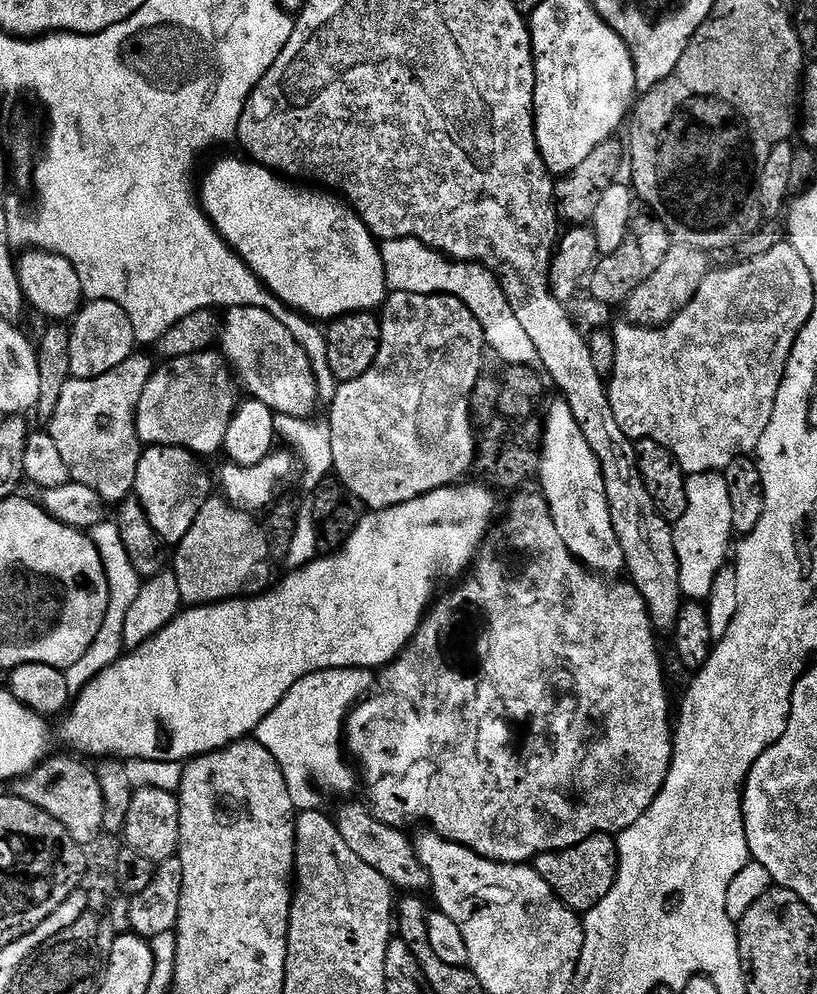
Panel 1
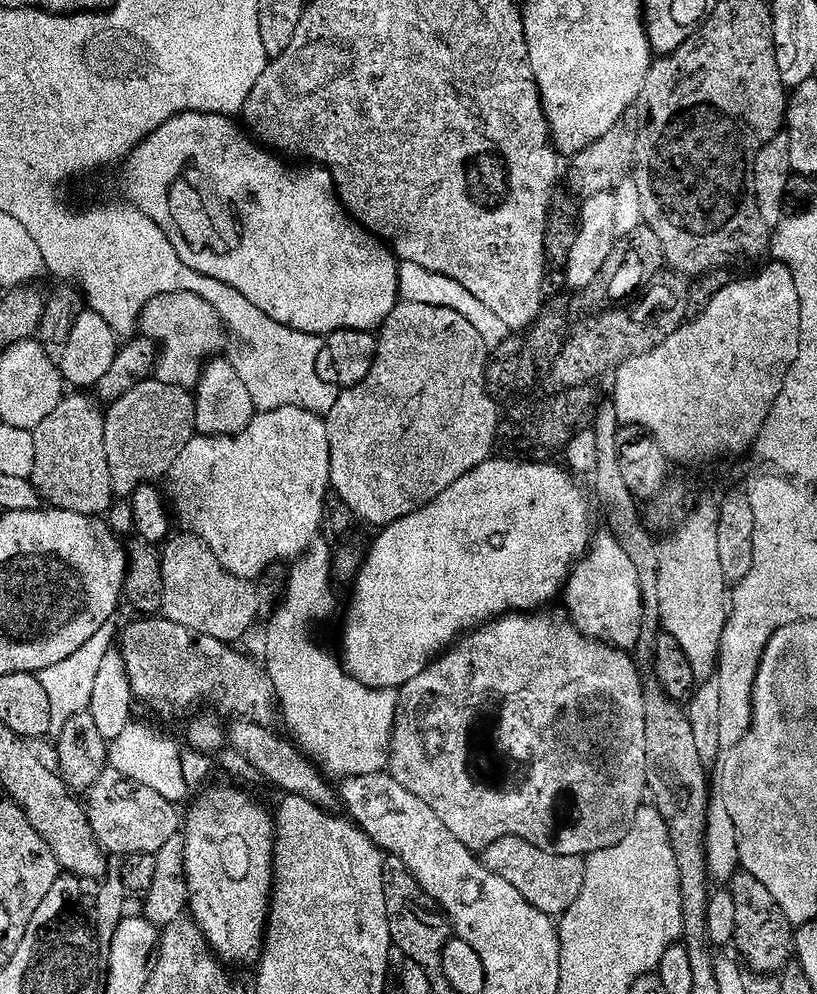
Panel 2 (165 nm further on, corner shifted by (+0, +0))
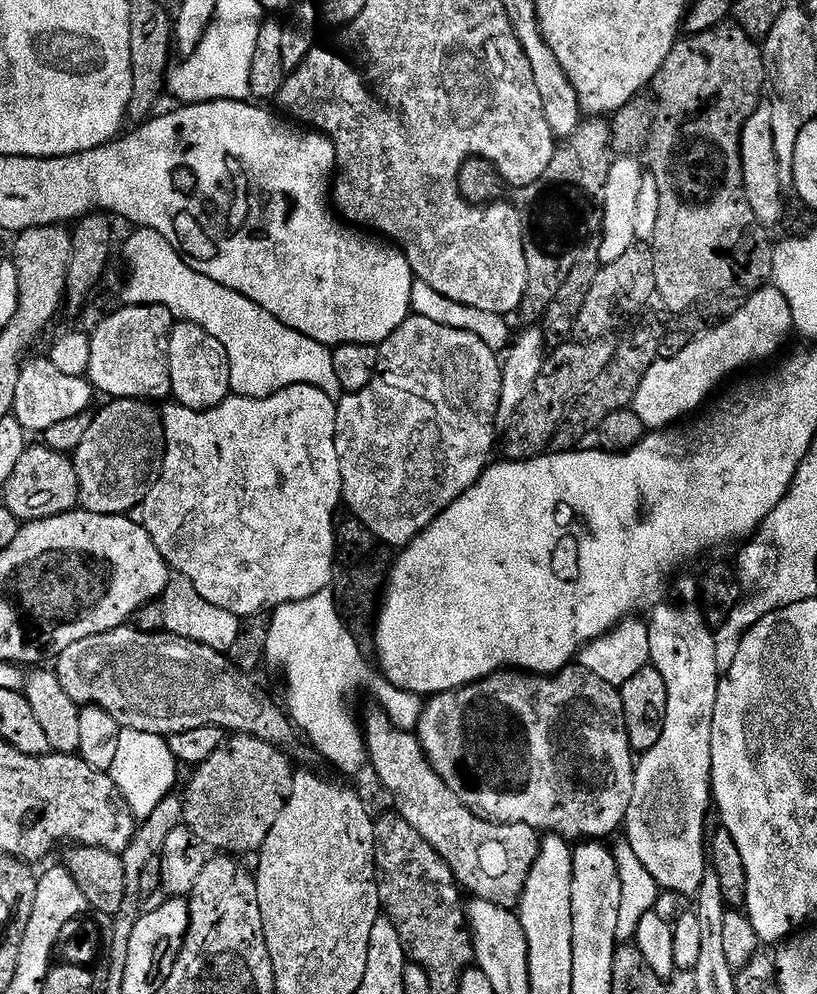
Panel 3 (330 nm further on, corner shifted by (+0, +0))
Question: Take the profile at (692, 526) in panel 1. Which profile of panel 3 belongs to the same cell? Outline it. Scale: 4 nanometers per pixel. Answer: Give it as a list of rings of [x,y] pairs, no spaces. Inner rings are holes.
[[[665,602],[651,609],[652,620],[647,621],[650,630],[651,667],[656,668],[662,678],[666,678],[666,718],[662,726],[662,738],[636,760],[634,774],[634,798],[630,798],[630,810],[622,825],[626,843],[638,854],[638,862],[661,889],[677,892],[680,896],[695,897],[700,891],[704,873],[710,860],[706,855],[706,834],[708,808],[713,807],[712,798],[712,759],[710,758],[710,734],[714,726],[714,702],[718,698],[718,686],[722,670],[718,658],[714,658],[716,638],[703,611],[688,604]]]

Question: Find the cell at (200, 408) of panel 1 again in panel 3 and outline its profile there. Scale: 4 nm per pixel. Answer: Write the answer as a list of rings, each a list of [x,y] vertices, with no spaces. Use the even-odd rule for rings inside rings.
[[[109,399],[108,404],[100,413],[95,413],[90,422],[90,430],[86,430],[86,435],[82,437],[82,442],[78,442],[76,451],[74,453],[74,463],[76,466],[76,473],[78,474],[78,486],[80,487],[80,502],[79,507],[86,512],[93,512],[94,514],[106,514],[107,516],[122,516],[125,514],[132,514],[143,505],[146,494],[150,494],[150,490],[154,485],[160,483],[160,471],[164,465],[164,453],[166,445],[164,443],[164,417],[158,411],[155,403],[147,400],[114,400]]]

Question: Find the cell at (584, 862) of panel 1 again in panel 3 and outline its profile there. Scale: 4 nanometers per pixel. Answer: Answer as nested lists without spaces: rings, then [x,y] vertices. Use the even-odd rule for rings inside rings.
[[[383,711],[363,717],[362,731],[370,768],[376,771],[399,812],[450,866],[465,893],[480,900],[515,909],[540,853],[541,833],[525,824],[496,824],[468,807],[430,766],[415,731],[397,728]]]

